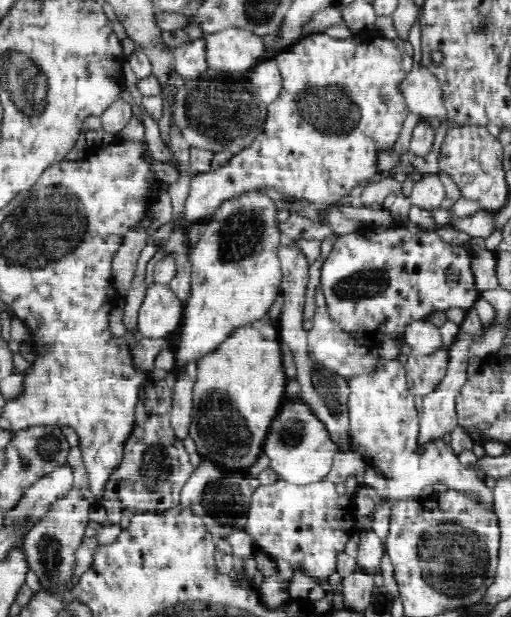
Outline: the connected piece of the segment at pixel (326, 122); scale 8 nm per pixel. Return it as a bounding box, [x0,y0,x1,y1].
[186,31,412,222]

